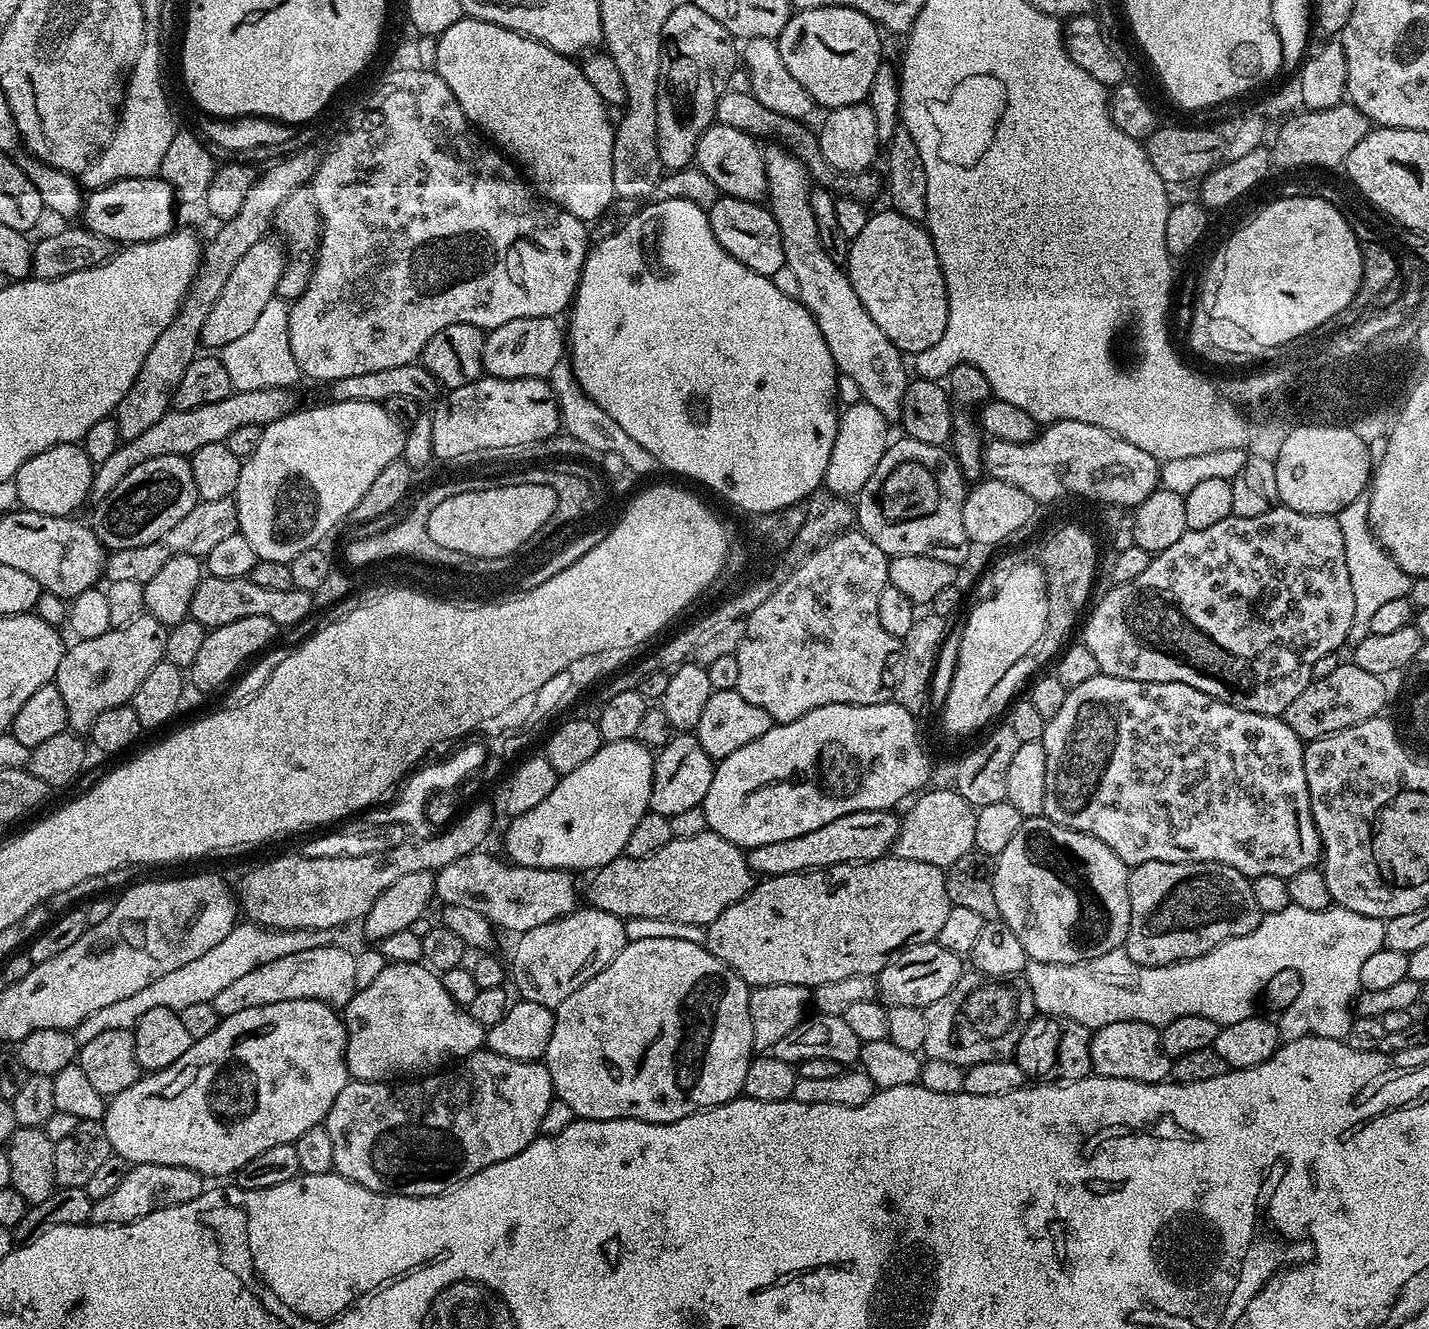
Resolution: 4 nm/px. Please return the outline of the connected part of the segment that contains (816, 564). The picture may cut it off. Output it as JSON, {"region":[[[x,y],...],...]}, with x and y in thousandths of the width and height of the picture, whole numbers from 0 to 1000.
{"region":[[[601,399],[591,400],[584,404],[579,410],[570,414],[570,418],[566,421],[559,426],[556,432],[553,432],[553,435],[551,435],[550,438],[544,441],[542,447],[539,447],[523,464],[523,473],[518,488],[514,491],[516,497],[516,513],[514,521],[519,522],[519,525],[522,525],[522,528],[528,528],[528,531],[533,531],[533,534],[536,534],[536,537],[539,537],[539,540],[544,545],[556,543],[558,540],[561,540],[561,537],[567,537],[567,534],[572,534],[575,531],[619,529],[622,526],[623,521],[622,518],[621,521],[619,518],[619,502],[621,501],[621,496],[626,491],[628,493],[631,488],[631,482],[628,479],[620,477],[620,474],[617,474],[617,467],[614,466],[614,447],[617,447],[617,444],[622,439],[622,421],[623,419],[620,416],[614,414],[614,411],[612,411],[612,408],[609,408],[609,405],[606,405],[605,401]]]}

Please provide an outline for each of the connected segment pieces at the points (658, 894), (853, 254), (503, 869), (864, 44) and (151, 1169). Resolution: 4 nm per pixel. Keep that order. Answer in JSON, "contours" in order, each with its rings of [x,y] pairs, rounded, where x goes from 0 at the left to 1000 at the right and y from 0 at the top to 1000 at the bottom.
{"contours":[[[[494,625],[491,628],[486,628],[486,631],[479,632],[470,631],[463,640],[458,640],[452,646],[441,646],[435,643],[424,652],[416,654],[414,657],[414,663],[411,669],[408,669],[407,674],[411,682],[424,685],[424,688],[430,688],[437,694],[444,691],[463,691],[466,694],[477,694],[478,695],[489,695],[494,697],[508,685],[514,679],[516,679],[526,669],[528,657],[523,651],[521,639],[514,634],[505,631],[502,627]]],[[[625,158],[611,159],[606,171],[594,183],[592,204],[598,215],[598,221],[600,221],[600,227],[603,227],[606,236],[614,242],[614,248],[617,248],[617,251],[620,251],[620,254],[623,254],[631,266],[640,266],[651,263],[651,260],[659,254],[663,239],[662,212],[659,209],[659,200],[656,200],[654,182],[646,168],[632,163]]],[[[330,641],[304,657],[304,676],[309,681],[334,685],[348,699],[353,698],[358,703],[370,701],[374,697],[382,697],[382,694],[393,692],[404,685],[404,660],[401,657],[393,653],[369,653],[353,646],[346,647],[340,642]]],[[[578,5],[563,9],[555,8],[543,34],[547,41],[547,47],[550,47],[550,53],[553,53],[553,56],[561,64],[561,68],[567,71],[569,79],[574,81],[575,78],[575,82],[582,83],[607,76],[612,56],[614,56],[614,50],[617,47],[616,27],[617,22],[606,11],[589,5]]],[[[94,876],[80,895],[77,895],[74,901],[64,904],[64,920],[90,921],[108,910],[116,910],[119,907],[127,907],[127,904],[136,904],[136,901],[139,901],[143,895],[143,886],[130,877]]]]}

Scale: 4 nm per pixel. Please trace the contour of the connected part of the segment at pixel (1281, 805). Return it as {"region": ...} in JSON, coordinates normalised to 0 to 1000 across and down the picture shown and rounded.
{"region":[[[770,507],[770,508],[768,508],[768,509],[766,509],[766,509],[766,509],[766,510],[763,510],[763,511],[762,511],[762,512],[761,512],[761,512],[761,512],[761,513],[757,513],[757,516],[752,516],[752,517],[751,517],[751,518],[749,518],[749,518],[747,518],[747,521],[747,521],[747,522],[746,522],[746,528],[743,528],[743,534],[740,534],[740,537],[738,537],[738,540],[735,540],[735,541],[734,541],[734,542],[733,542],[733,543],[733,543],[733,543],[732,543],[732,544],[731,544],[731,546],[731,546],[731,556],[730,556],[730,558],[731,558],[731,564],[731,564],[731,564],[732,564],[732,603],[731,603],[731,604],[731,604],[731,609],[730,609],[730,613],[731,613],[731,614],[733,614],[733,616],[733,616],[733,617],[734,617],[734,618],[735,618],[735,619],[740,619],[740,622],[746,622],[746,622],[747,622],[747,623],[748,623],[748,624],[749,624],[749,625],[754,625],[754,625],[755,625],[755,626],[756,626],[756,627],[757,627],[757,628],[763,628],[763,628],[763,628],[763,629],[765,629],[765,630],[766,630],[766,631],[768,631],[768,634],[774,634],[774,637],[777,637],[777,640],[780,640],[780,643],[782,643],[782,646],[785,646],[785,649],[786,649],[786,649],[787,649],[787,650],[789,650],[789,651],[790,651],[790,652],[794,652],[794,651],[796,651],[796,650],[798,650],[798,649],[799,649],[799,649],[824,649],[824,649],[825,649],[825,650],[843,650],[843,649],[844,649],[844,649],[850,649],[850,649],[850,649],[850,650],[854,650],[854,651],[855,651],[855,652],[864,652],[864,655],[866,655],[866,655],[867,655],[867,656],[868,656],[868,657],[869,657],[869,658],[870,658],[870,659],[873,659],[873,660],[874,660],[874,661],[875,661],[875,660],[878,660],[878,659],[882,659],[882,658],[883,658],[883,658],[892,658],[892,658],[892,658],[892,659],[898,659],[898,660],[899,660],[899,661],[901,661],[901,660],[902,660],[902,659],[905,659],[905,658],[906,658],[906,658],[908,658],[908,655],[914,655],[914,654],[915,654],[915,653],[920,653],[920,652],[922,652],[922,650],[922,650],[922,648],[923,648],[923,647],[924,647],[924,646],[924,646],[924,644],[925,644],[925,642],[924,642],[924,640],[924,640],[924,631],[923,631],[923,631],[922,631],[922,625],[922,625],[922,624],[921,624],[921,622],[920,622],[920,622],[920,622],[920,612],[917,612],[917,594],[914,594],[914,576],[913,576],[913,576],[913,576],[913,561],[913,561],[913,558],[912,558],[912,557],[910,557],[910,556],[909,556],[909,555],[908,555],[908,552],[906,552],[906,549],[903,549],[903,546],[900,546],[900,543],[899,543],[899,543],[899,543],[899,541],[897,541],[897,540],[896,540],[896,540],[894,540],[894,539],[884,539],[884,538],[883,538],[883,537],[878,537],[878,536],[877,536],[877,536],[875,536],[875,535],[875,535],[875,534],[869,534],[869,533],[868,533],[868,533],[867,533],[867,532],[866,532],[866,531],[861,531],[861,530],[860,530],[860,530],[859,530],[859,529],[858,529],[858,528],[855,528],[855,527],[854,527],[854,527],[853,527],[853,526],[852,526],[852,525],[850,525],[850,524],[849,524],[849,524],[847,524],[847,523],[847,523],[847,522],[841,522],[841,519],[836,519],[836,516],[830,516],[830,513],[796,513],[796,512],[796,512],[796,512],[789,512],[789,511],[788,511],[788,510],[780,510],[780,509],[779,509],[779,509],[773,509],[773,508],[772,508],[772,507]]]}

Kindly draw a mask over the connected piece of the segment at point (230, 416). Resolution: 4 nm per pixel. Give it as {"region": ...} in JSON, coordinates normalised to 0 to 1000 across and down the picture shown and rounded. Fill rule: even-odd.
{"region":[[[190,292],[189,293],[175,293],[174,295],[163,294],[162,298],[155,299],[155,302],[148,302],[147,305],[140,305],[136,309],[119,309],[113,315],[111,315],[111,318],[108,318],[108,321],[105,321],[105,324],[98,327],[97,330],[89,331],[85,333],[83,339],[80,339],[80,342],[74,345],[74,348],[66,350],[64,356],[64,369],[63,371],[65,377],[69,378],[74,375],[74,372],[77,372],[77,369],[80,369],[80,366],[83,366],[83,363],[85,363],[85,360],[88,357],[91,357],[91,354],[94,354],[94,351],[99,351],[99,348],[105,348],[105,345],[111,345],[111,343],[128,343],[134,344],[141,336],[147,336],[147,333],[157,333],[161,327],[164,327],[164,324],[167,324],[169,321],[175,321],[176,319],[190,319],[193,316],[197,316],[199,313],[202,313],[204,310],[208,309],[206,294],[200,292]]]}

